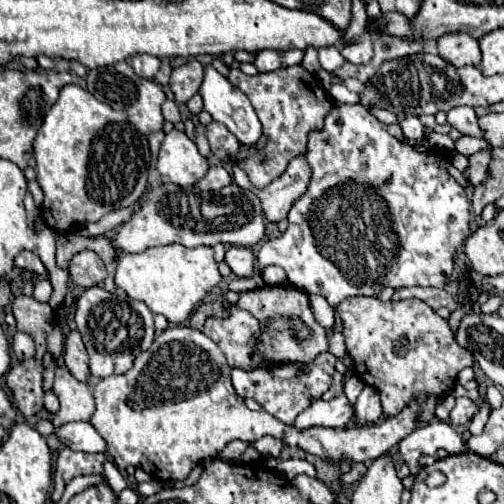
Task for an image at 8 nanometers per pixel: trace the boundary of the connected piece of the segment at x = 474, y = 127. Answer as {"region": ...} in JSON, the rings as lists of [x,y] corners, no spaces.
{"region":[[[452,107],[448,111],[448,123],[456,127],[462,135],[472,135],[472,137],[484,135],[484,131],[478,125],[478,115],[472,107]]]}

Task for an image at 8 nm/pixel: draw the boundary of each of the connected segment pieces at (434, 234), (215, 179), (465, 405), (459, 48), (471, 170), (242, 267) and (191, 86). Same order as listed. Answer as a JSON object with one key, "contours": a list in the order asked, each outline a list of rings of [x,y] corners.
{"contours":[[[[360,103],[358,105],[334,105],[326,117],[324,129],[310,135],[310,145],[308,145],[308,153],[306,153],[306,163],[312,169],[310,185],[308,185],[306,193],[292,205],[292,209],[288,213],[288,221],[290,221],[288,229],[278,239],[266,241],[262,245],[262,249],[258,253],[258,267],[260,269],[264,269],[268,265],[284,267],[284,271],[288,273],[288,281],[292,281],[298,289],[302,289],[306,293],[324,295],[332,307],[342,303],[346,297],[378,295],[384,287],[394,287],[394,289],[412,287],[412,285],[444,287],[448,283],[448,275],[452,273],[452,267],[454,267],[454,255],[456,255],[458,247],[462,247],[462,243],[470,235],[470,201],[466,197],[466,191],[454,181],[454,177],[446,171],[446,167],[440,163],[440,159],[442,159],[442,155],[438,151],[420,153],[416,147],[392,137],[388,133],[388,125],[384,125],[376,117],[372,117],[364,105],[360,105]]],[[[216,165],[216,167],[210,167],[210,171],[198,183],[198,187],[204,189],[204,191],[220,191],[222,187],[226,187],[230,183],[232,183],[232,175],[226,171],[226,167]]],[[[458,397],[456,407],[450,413],[450,425],[452,427],[466,427],[478,409],[480,407],[470,397]]],[[[448,33],[448,35],[442,35],[438,39],[438,51],[454,67],[478,65],[480,63],[478,39],[472,39],[472,35],[468,35],[468,33]]],[[[484,149],[484,151],[478,151],[470,157],[470,165],[466,169],[466,177],[470,183],[474,185],[480,185],[488,173],[488,163],[490,163],[490,149]]],[[[230,247],[226,251],[226,261],[228,261],[232,273],[238,277],[252,277],[256,271],[254,253],[248,247]]],[[[196,59],[180,67],[174,67],[170,75],[170,89],[176,95],[176,101],[178,103],[190,101],[190,97],[198,93],[202,79],[204,79],[204,65]]]]}

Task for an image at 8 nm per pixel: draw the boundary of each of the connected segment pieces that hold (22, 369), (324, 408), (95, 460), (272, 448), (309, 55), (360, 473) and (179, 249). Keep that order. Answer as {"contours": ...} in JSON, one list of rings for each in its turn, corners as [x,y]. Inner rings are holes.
{"contours":[[[[26,359],[26,361],[16,363],[6,377],[6,383],[14,395],[16,405],[26,417],[32,417],[34,413],[44,409],[42,371],[44,371],[42,361]]],[[[346,395],[334,397],[330,401],[316,399],[308,409],[304,409],[296,417],[296,427],[306,429],[306,427],[344,427],[350,421],[354,421],[356,415],[356,405],[348,401]]],[[[62,447],[56,459],[56,473],[54,473],[54,493],[52,499],[58,501],[64,493],[64,487],[70,479],[78,475],[96,475],[104,471],[106,457],[100,453],[85,453],[73,451],[70,447]]],[[[262,437],[256,443],[252,443],[264,457],[278,457],[282,451],[282,443],[274,437]]],[[[308,47],[308,49],[306,49],[302,67],[304,67],[308,73],[312,73],[312,75],[314,75],[316,71],[320,71],[320,63],[318,63],[318,55],[316,55],[316,49],[314,49],[314,47]]],[[[356,463],[356,465],[352,465],[352,469],[342,475],[342,483],[344,483],[344,485],[350,485],[350,483],[360,481],[360,479],[366,475],[366,469],[368,469],[366,463]]],[[[158,245],[146,249],[144,253],[120,255],[114,281],[116,287],[128,293],[128,297],[144,301],[152,313],[160,313],[170,323],[180,325],[190,319],[192,311],[220,283],[220,271],[212,247],[188,249],[184,245]]]]}

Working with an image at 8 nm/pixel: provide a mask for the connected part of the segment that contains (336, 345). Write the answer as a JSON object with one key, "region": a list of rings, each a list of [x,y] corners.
{"region":[[[334,331],[334,335],[330,337],[330,351],[332,351],[338,359],[344,359],[346,347],[344,347],[344,335],[342,335],[342,331]]]}

